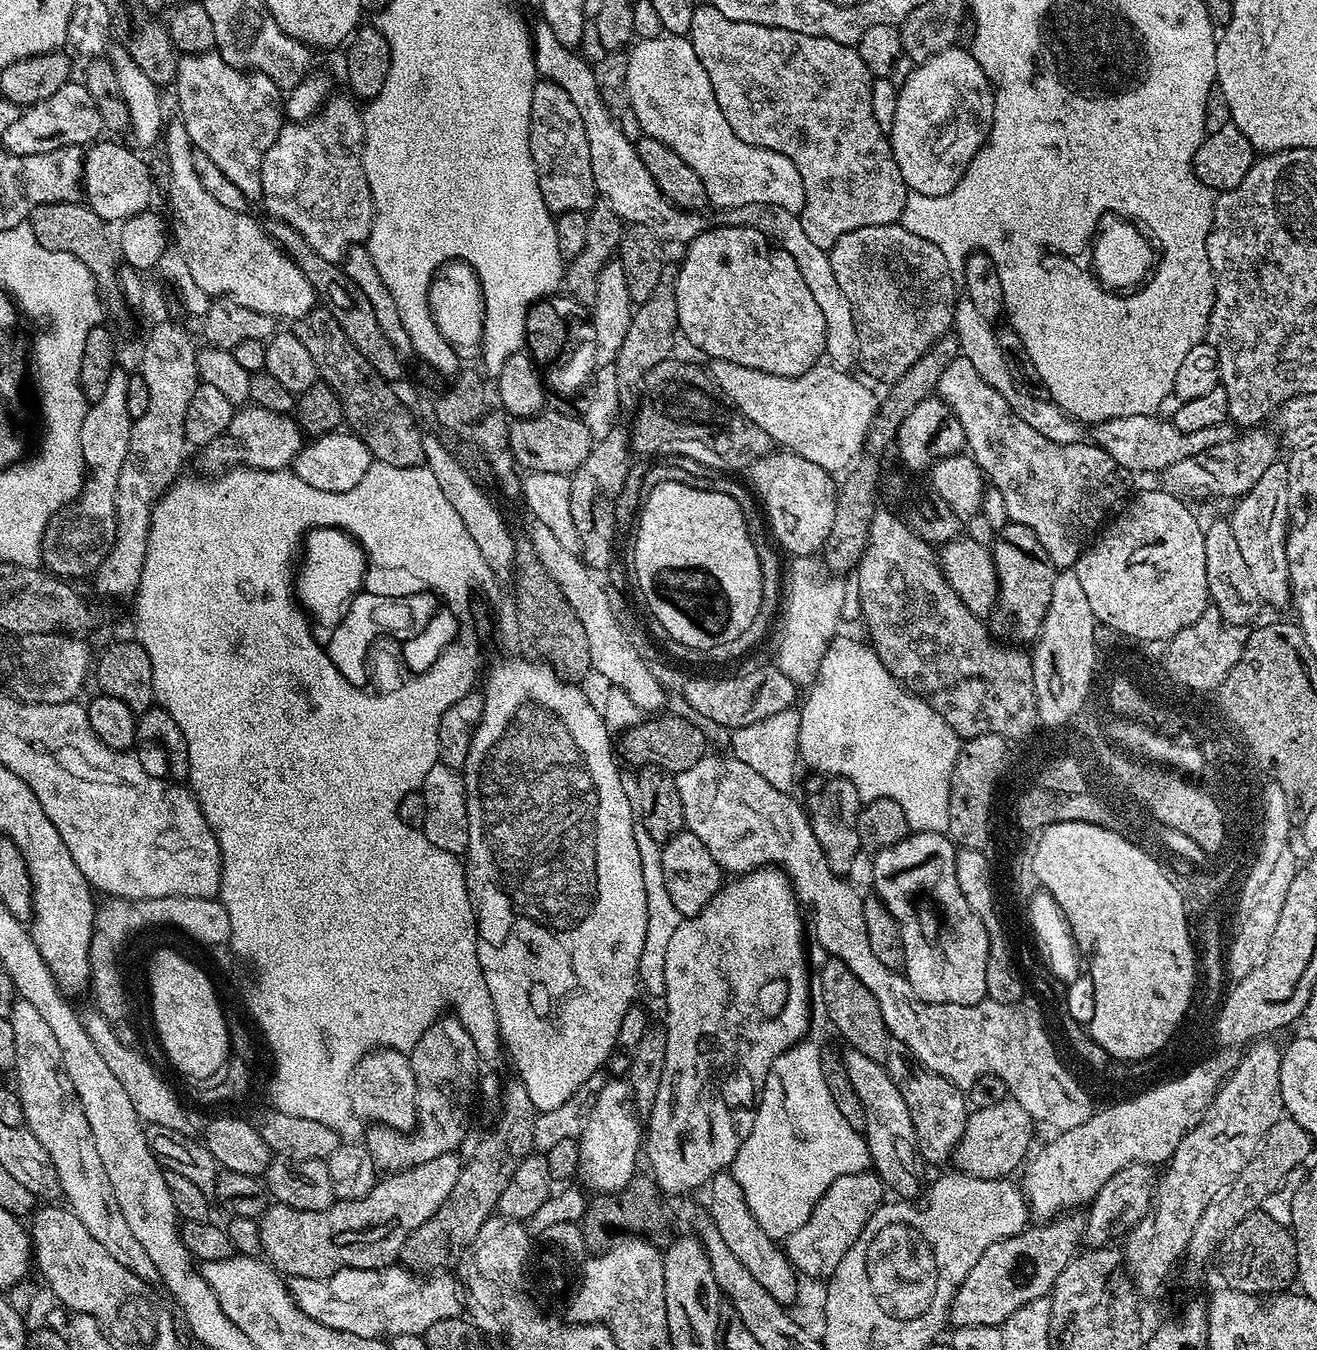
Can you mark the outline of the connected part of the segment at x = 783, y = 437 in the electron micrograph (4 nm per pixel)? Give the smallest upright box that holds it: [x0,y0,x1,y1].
[706,360,878,474]

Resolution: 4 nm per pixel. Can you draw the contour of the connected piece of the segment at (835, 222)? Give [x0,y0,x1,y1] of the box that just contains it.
[686,2,910,250]

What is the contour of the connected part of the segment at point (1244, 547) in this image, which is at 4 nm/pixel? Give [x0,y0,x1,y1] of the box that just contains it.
[1230,462,1292,608]

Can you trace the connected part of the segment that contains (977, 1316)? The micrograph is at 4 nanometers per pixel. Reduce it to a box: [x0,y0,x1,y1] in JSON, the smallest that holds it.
[948,1210,1085,1329]

